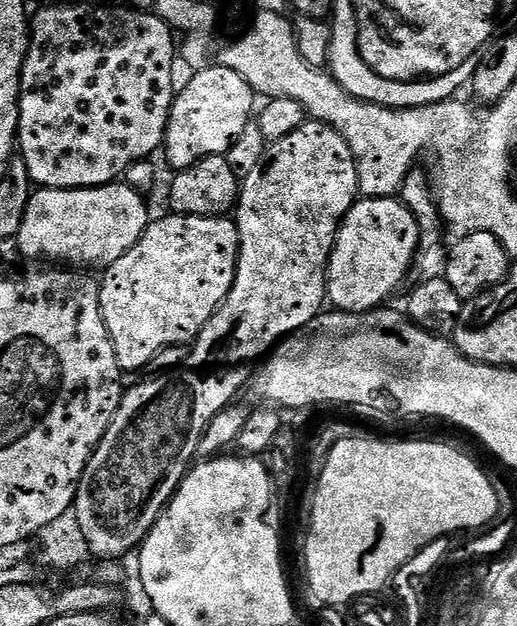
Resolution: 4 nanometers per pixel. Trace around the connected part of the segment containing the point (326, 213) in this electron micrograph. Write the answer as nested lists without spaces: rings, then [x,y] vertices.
[[[306,121],[294,133],[282,137],[277,143],[271,144],[267,148],[264,159],[260,167],[254,169],[248,177],[240,184],[240,198],[238,206],[234,211],[234,222],[240,234],[240,256],[236,262],[236,276],[234,285],[226,297],[226,301],[210,317],[210,321],[202,329],[202,333],[197,337],[196,342],[191,344],[188,352],[187,364],[177,370],[169,371],[155,377],[148,377],[145,383],[140,383],[137,387],[129,386],[124,392],[118,413],[110,425],[110,429],[105,433],[104,440],[96,447],[96,452],[90,457],[90,461],[84,470],[84,476],[80,478],[80,487],[76,491],[76,502],[74,507],[78,511],[80,525],[86,543],[93,556],[100,561],[120,561],[123,555],[128,555],[137,550],[143,544],[144,538],[152,532],[152,526],[160,519],[160,515],[167,508],[168,502],[176,496],[176,490],[180,488],[180,483],[187,477],[190,468],[196,459],[196,450],[202,441],[202,433],[208,428],[208,423],[219,413],[225,411],[233,402],[232,399],[240,391],[240,386],[248,379],[248,366],[255,359],[263,360],[277,345],[285,339],[311,328],[315,324],[318,316],[325,310],[326,296],[328,294],[328,258],[332,255],[332,246],[336,243],[336,234],[340,231],[340,223],[346,217],[346,213],[360,195],[358,185],[358,169],[354,161],[354,153],[350,145],[345,141],[344,135],[338,133],[330,125]]]

